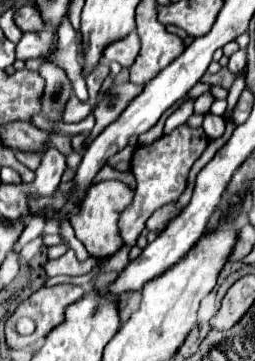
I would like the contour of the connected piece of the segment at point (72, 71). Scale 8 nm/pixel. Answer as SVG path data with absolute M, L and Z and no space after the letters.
M65 16L57 28L57 36L59 36L59 44L55 48L55 52L51 54L51 58L43 60L43 58L33 58L27 60L27 68L29 70L37 70L41 64L51 62L57 64L59 68L63 68L67 72L67 78L73 84L73 92L79 100L89 100L87 94L87 86L85 80L81 76L81 62L79 62L79 40L77 40L77 32L69 22L69 16Z

